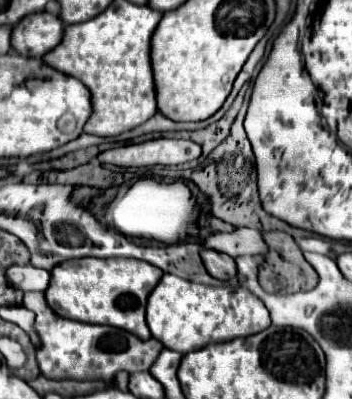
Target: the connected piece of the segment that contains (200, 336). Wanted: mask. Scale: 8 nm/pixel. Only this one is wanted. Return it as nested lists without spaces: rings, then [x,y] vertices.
[[[165,273],[149,295],[147,325],[151,329],[151,335],[161,341],[163,347],[185,355],[209,343],[255,335],[267,329],[271,325],[271,319],[267,307],[241,285],[211,287]]]

